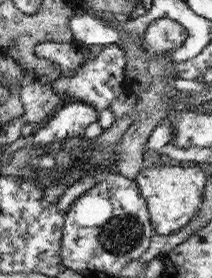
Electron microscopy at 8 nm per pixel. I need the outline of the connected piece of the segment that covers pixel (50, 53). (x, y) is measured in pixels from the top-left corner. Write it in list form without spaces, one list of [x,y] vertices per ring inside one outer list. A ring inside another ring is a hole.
[[[45,41],[35,46],[35,55],[53,62],[59,70],[60,77],[70,77],[84,64],[85,50],[76,43]]]

